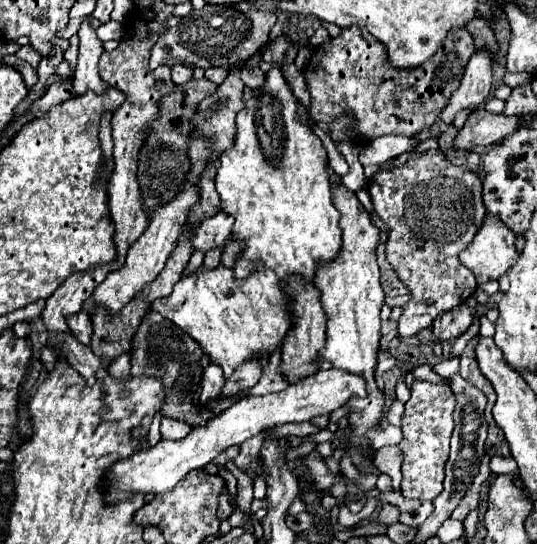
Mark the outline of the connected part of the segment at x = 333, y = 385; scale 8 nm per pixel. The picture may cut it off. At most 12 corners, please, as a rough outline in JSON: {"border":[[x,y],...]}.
{"border":[[319,371],[243,397],[179,441],[117,461],[107,501],[171,491],[267,427],[367,397],[363,375]]}

